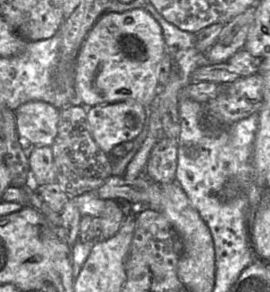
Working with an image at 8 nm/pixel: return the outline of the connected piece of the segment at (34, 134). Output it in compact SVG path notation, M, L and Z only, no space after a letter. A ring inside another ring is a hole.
M29 101L16 110L17 130L27 145L52 146L57 133L60 110L44 101Z

